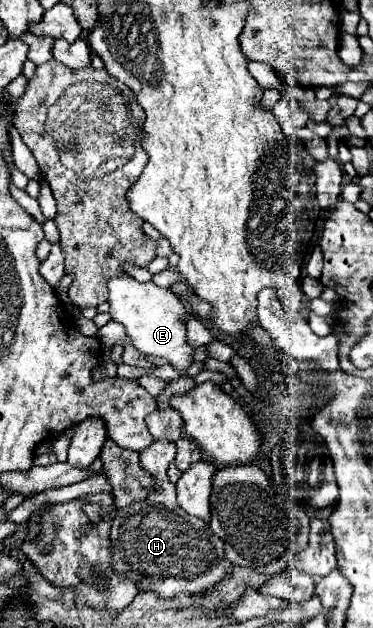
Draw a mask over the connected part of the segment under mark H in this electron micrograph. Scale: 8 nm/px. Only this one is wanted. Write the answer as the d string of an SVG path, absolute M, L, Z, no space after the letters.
M154 440L148 448L140 450L140 464L152 474L154 492L148 500L118 510L110 530L114 570L130 578L140 590L150 590L164 598L178 596L180 592L206 592L216 580L224 580L232 572L232 564L224 556L222 540L208 524L188 516L176 502L176 488L166 476L174 454L176 444L170 440Z

